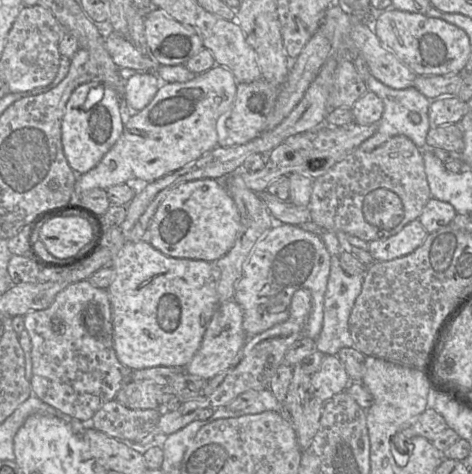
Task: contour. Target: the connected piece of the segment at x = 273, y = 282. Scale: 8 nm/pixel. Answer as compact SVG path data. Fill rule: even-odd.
M283 224L279 227L272 227L255 245L255 247L253 248L253 250L251 251L250 255L248 256L248 258L246 259L244 266L243 266L243 273L242 276L240 278L240 280L238 281L237 285L236 285L236 291L234 294L234 299L238 302L238 304L242 307L243 310L243 314L244 314L244 319L243 319L243 328L245 330L245 333L247 335L247 338L252 337L254 335L257 335L265 330L268 330L270 328L272 328L273 326L282 323L284 321L286 321L289 317L289 309L290 309L290 303L291 303L291 299L293 294L301 289L301 288L305 288L308 289L311 293L311 298L312 298L312 307L311 307L311 311L310 314L308 316L304 331L303 331L303 336L312 338L312 339L316 339L322 329L322 324L323 324L323 304L324 304L324 296L325 296L325 292L327 289L327 284L328 284L328 278L329 278L329 274L330 274L330 269L331 269L331 256L330 253L328 252L325 244L323 243L323 241L321 240L320 237L318 237L317 235L308 232L306 230L303 230L300 226L298 225L290 225L290 224Z

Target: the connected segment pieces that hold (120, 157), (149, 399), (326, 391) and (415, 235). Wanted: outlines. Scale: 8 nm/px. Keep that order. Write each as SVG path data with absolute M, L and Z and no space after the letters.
M215 65L207 72L197 75L191 81L163 84L152 101L139 112L131 112L124 107L126 122L122 135L93 169L85 174L78 175L76 199L78 199L78 193L80 192L95 188L107 190L112 186L124 184L132 179L153 182L212 151L218 146L217 121L221 115L232 107L237 85L238 82L229 69Z
M130 381L115 400L129 409L158 409L159 385L152 381Z
M326 355L310 381L314 395L321 402L345 391L350 384L346 369L337 355Z
M418 219L408 223L400 232L369 243L369 252L375 261L386 262L415 251L425 240L428 232Z

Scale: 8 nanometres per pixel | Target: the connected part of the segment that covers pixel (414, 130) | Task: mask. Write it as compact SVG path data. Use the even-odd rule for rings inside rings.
M372 75L367 80L366 85L369 91L377 94L383 100L384 111L380 121L378 122L376 133L372 137L365 140L359 148L365 152L371 152L398 135L408 137L419 148L425 148L427 146L427 133L431 128L431 123L429 120L429 106L431 100L414 87L409 87L406 89L393 89L384 85ZM411 112L417 112L420 114L421 120L418 124L414 124L410 120L409 115Z

